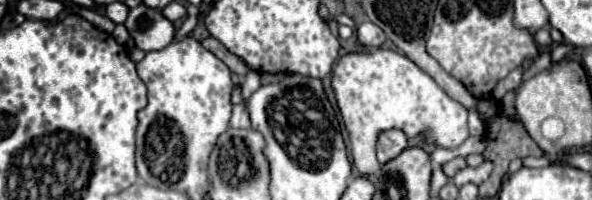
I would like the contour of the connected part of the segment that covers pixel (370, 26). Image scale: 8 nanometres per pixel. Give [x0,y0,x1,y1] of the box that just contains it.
[357,22,385,46]

